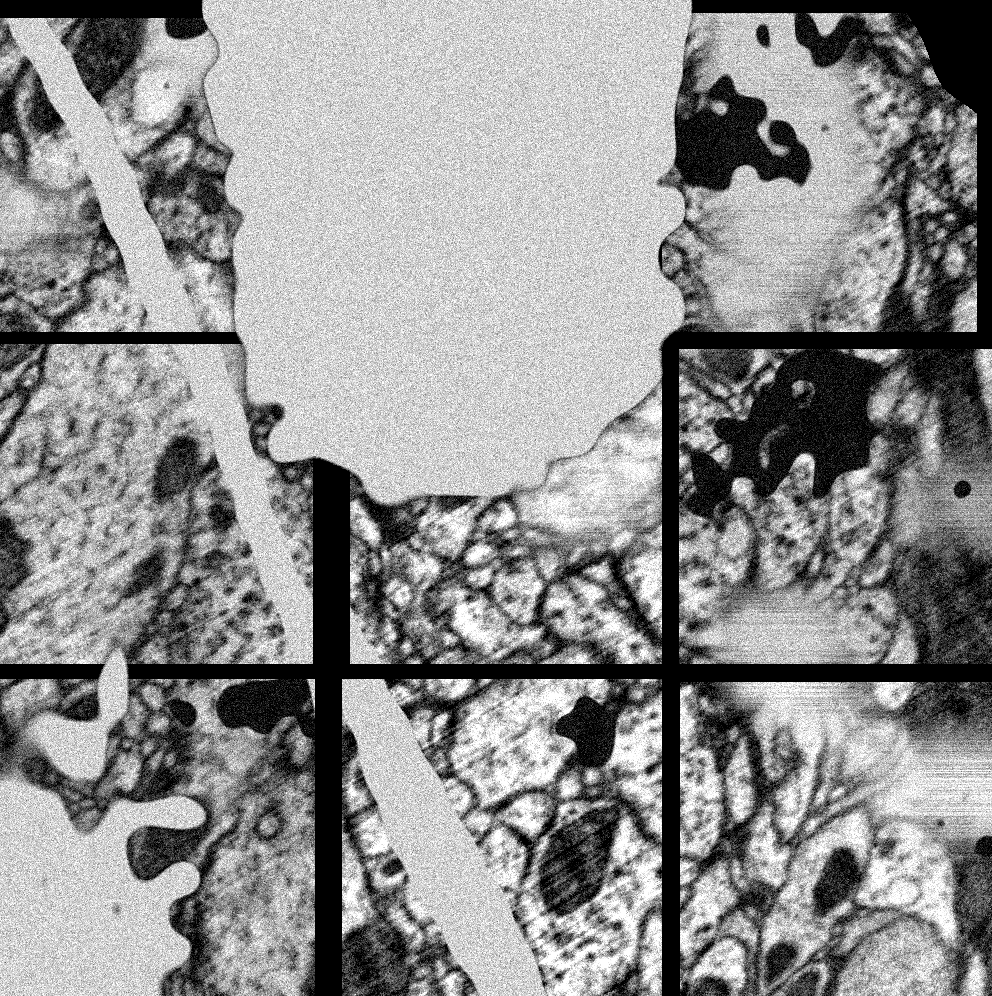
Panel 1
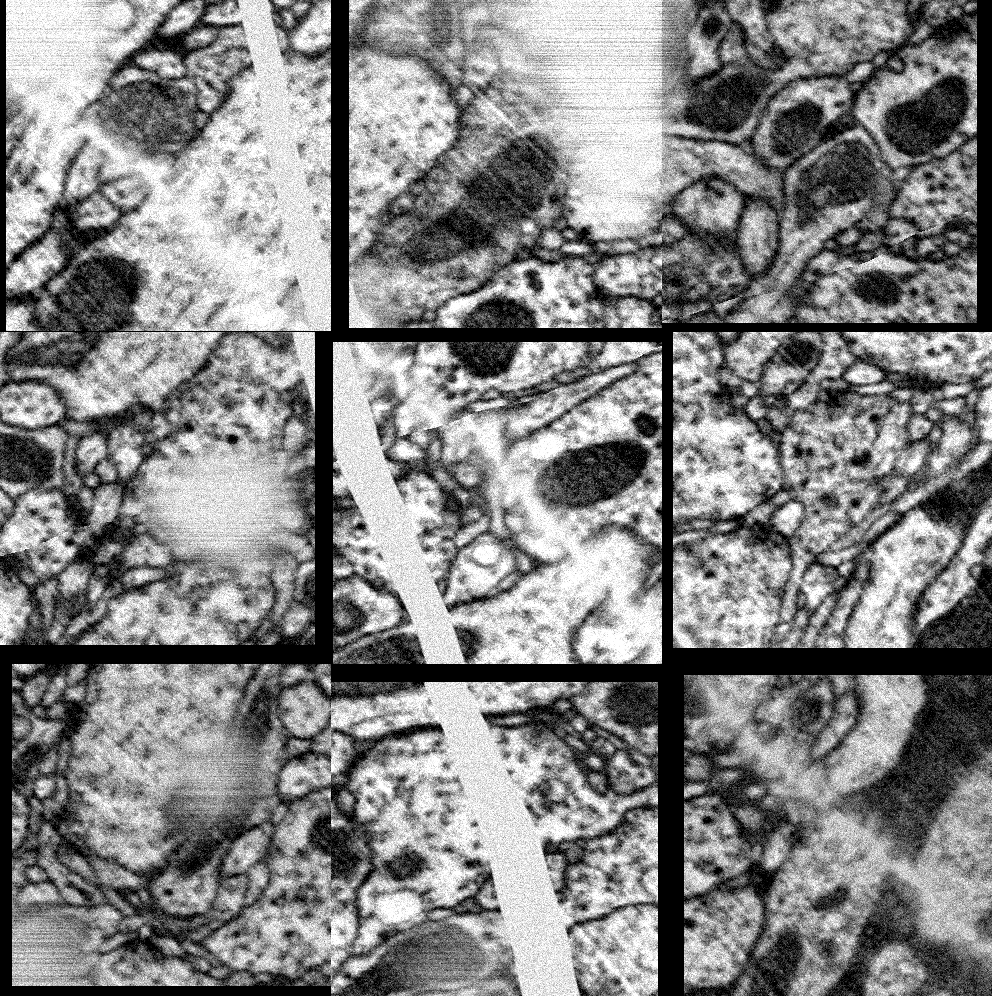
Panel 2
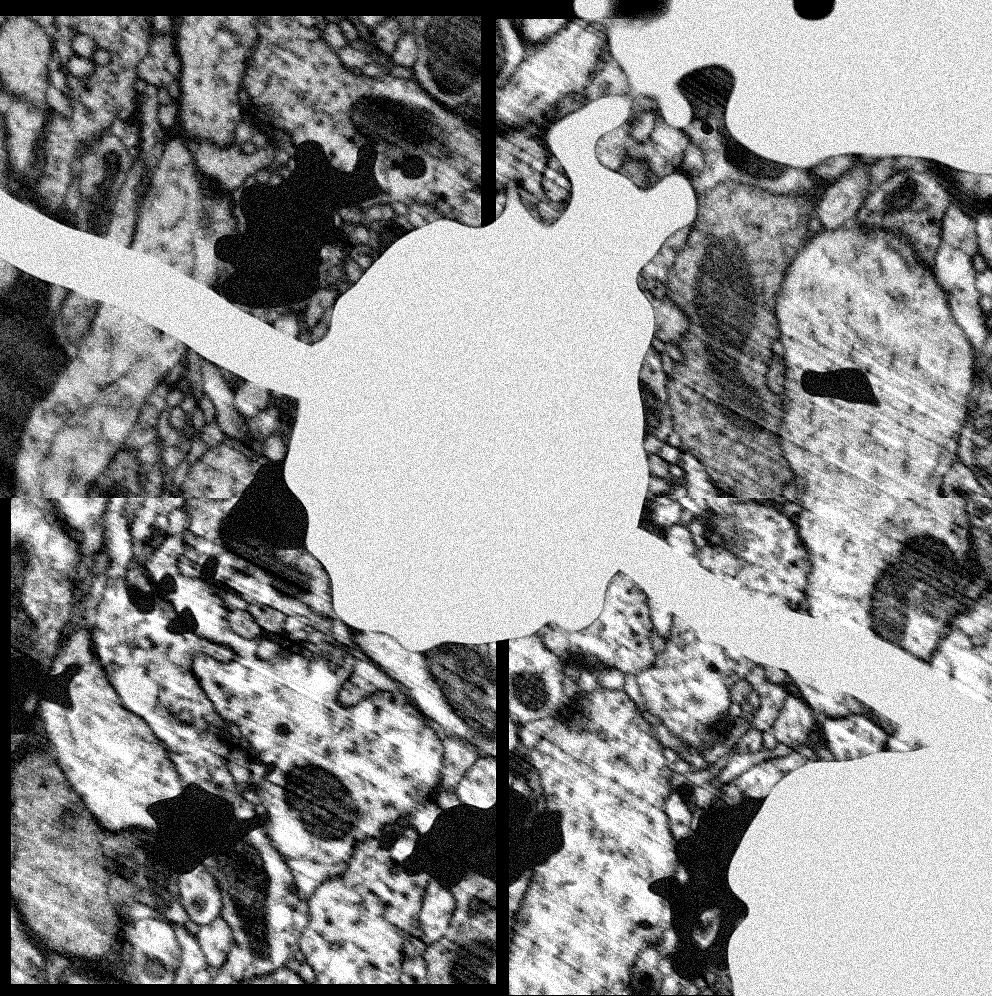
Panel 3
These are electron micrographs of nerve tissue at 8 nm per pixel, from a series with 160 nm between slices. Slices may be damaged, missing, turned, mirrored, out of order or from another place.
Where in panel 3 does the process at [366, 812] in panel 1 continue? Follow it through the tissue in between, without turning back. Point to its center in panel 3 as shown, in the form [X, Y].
[484, 789]

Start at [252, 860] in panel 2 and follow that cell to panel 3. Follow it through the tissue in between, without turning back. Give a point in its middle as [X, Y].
[437, 906]

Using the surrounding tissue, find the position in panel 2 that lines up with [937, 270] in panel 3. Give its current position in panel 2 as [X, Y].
[363, 18]

